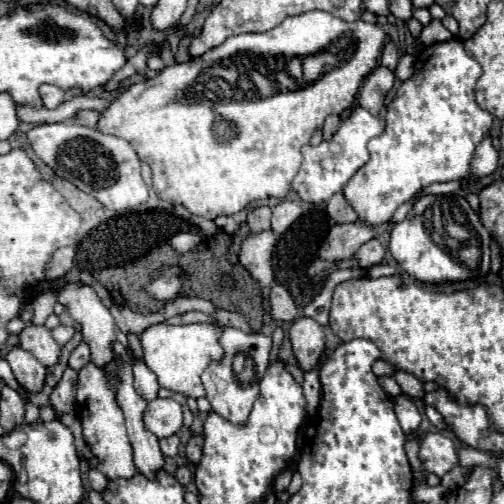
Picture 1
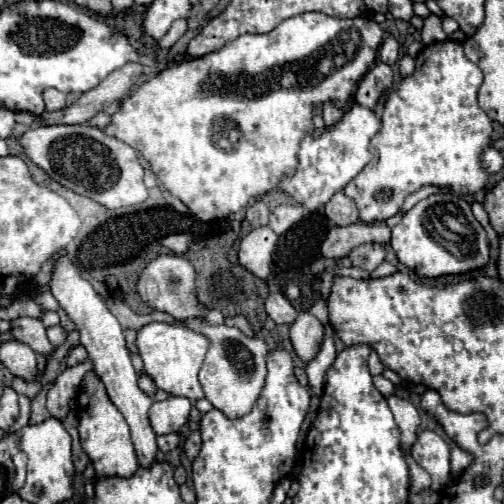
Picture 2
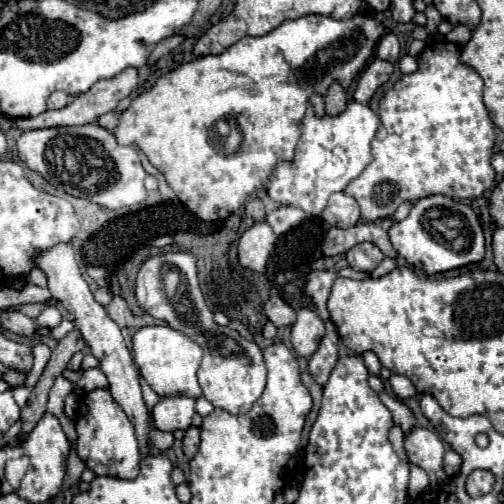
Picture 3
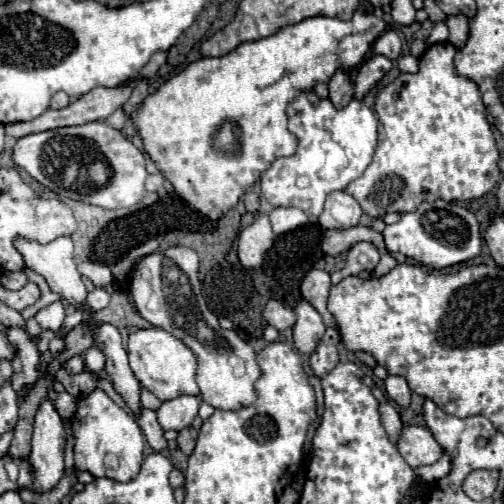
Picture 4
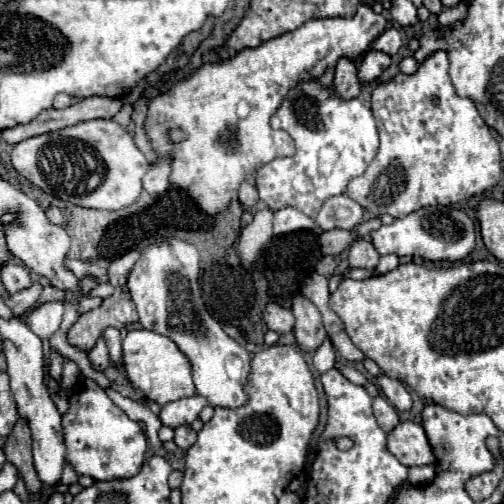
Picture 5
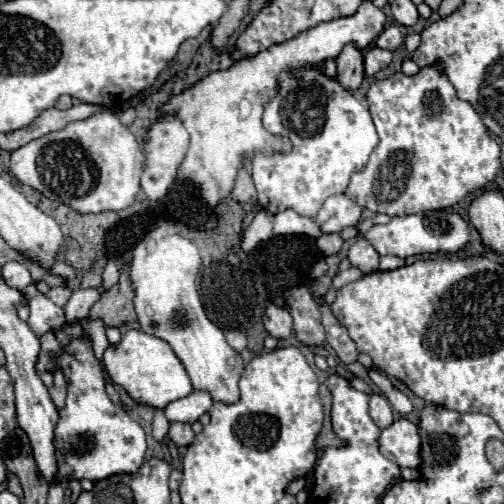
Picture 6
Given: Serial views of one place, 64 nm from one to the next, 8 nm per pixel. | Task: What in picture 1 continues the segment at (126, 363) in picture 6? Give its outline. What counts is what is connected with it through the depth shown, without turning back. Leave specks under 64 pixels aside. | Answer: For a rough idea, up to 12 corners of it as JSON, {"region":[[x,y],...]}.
{"region":[[152,324],[140,334],[158,384],[202,398],[220,326]]}

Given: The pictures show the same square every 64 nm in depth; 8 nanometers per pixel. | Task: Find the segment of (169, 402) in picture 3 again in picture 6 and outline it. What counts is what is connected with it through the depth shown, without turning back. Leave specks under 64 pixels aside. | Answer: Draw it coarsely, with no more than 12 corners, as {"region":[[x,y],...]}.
{"region":[[192,390],[166,406],[170,422],[194,424],[212,408],[210,392]]}

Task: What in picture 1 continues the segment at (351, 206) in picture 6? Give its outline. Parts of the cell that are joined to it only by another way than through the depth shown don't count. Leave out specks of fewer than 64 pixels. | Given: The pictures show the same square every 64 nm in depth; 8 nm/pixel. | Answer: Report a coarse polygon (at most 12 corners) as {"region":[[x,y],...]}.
{"region":[[342,192],[334,194],[328,204],[328,216],[338,222],[356,222],[358,214]]}

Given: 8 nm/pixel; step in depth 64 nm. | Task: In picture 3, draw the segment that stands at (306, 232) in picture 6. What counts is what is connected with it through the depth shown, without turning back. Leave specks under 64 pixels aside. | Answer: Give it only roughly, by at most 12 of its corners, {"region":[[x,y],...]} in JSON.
{"region":[[280,206],[266,216],[276,236],[306,220],[306,212]]}

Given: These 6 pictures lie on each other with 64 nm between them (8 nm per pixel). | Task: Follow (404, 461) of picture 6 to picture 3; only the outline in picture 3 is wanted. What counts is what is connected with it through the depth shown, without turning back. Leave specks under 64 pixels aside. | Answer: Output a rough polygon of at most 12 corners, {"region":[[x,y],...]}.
{"region":[[412,428],[404,436],[410,464],[428,472],[434,490],[446,448],[436,432]]}

